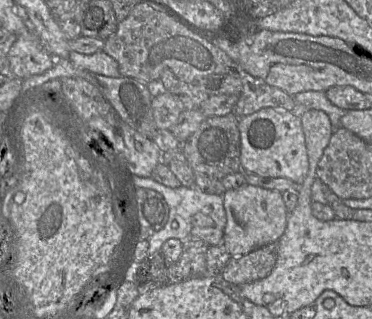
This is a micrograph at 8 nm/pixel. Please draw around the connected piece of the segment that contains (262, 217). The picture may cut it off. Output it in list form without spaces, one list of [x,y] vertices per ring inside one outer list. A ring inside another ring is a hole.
[[[246,184],[223,194],[226,225],[223,229],[223,244],[231,256],[243,256],[272,242],[283,235],[288,220],[288,211],[282,193]]]

